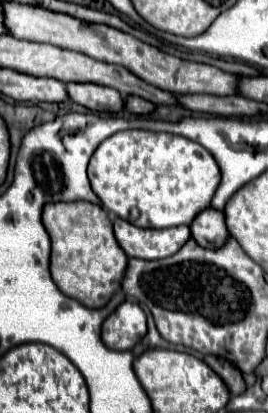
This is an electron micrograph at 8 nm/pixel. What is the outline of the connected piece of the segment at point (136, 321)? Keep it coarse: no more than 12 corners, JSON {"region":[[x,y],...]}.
{"region":[[122,303],[102,325],[110,349],[130,351],[146,335],[146,313]]}

